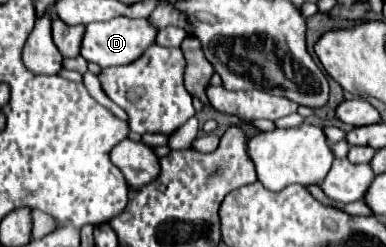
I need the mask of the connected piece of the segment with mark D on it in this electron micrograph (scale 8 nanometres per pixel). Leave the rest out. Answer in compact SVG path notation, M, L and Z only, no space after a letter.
M120 16L120 18L114 18L110 22L94 22L94 24L86 26L80 56L84 56L88 62L94 62L102 68L130 64L136 58L140 58L150 44L154 44L154 36L156 36L154 24L150 20L144 20L144 18Z

